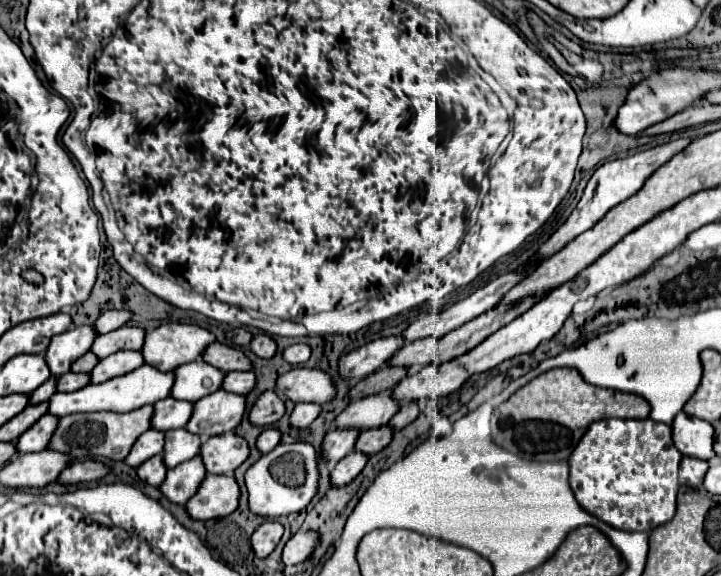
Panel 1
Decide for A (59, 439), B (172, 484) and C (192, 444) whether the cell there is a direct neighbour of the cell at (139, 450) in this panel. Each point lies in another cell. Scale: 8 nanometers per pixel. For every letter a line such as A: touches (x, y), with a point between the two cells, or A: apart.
A: touches (134, 443)
B: apart
C: touches (163, 443)

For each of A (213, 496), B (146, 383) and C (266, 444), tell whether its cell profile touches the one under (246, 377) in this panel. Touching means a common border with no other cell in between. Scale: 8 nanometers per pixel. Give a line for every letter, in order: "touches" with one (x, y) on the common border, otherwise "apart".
A: apart
B: apart
C: apart

